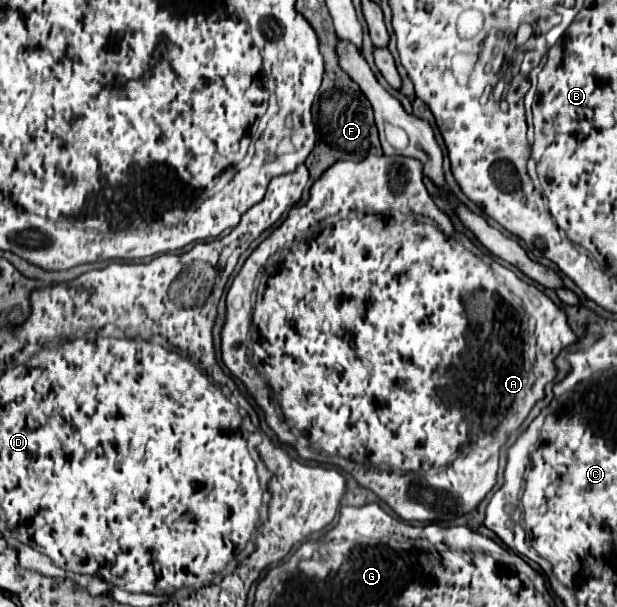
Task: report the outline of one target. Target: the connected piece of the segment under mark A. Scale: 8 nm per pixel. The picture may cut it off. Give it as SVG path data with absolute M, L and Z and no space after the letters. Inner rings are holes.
M367 155L359 163L335 161L311 185L307 203L293 207L287 213L287 219L265 241L261 241L259 247L247 258L227 291L225 303L227 303L227 313L225 313L225 325L221 329L221 361L245 385L245 389L251 393L255 403L263 409L269 429L279 437L281 443L293 445L301 459L319 461L319 463L331 463L333 459L337 459L337 467L341 467L343 471L349 469L361 487L371 489L405 521L447 523L453 521L455 515L461 517L477 509L477 505L497 483L499 449L505 445L509 433L515 431L527 419L533 405L545 397L545 385L553 381L553 377L557 375L557 367L553 367L555 357L565 347L577 343L577 337L567 325L567 315L561 307L557 307L533 284L518 279L511 269L501 265L495 257L491 257L487 251L477 247L473 241L469 241L467 235L455 231L451 219L433 203L433 199L429 197L423 185L421 161L403 155L395 155L395 157ZM251 293L255 297L255 317L251 317L253 313ZM529 321L535 323L535 337L533 337L533 329L527 329ZM535 339L537 339L535 343L537 351L535 351L535 363L531 365L531 355L525 355L525 347L527 347L525 343Z

